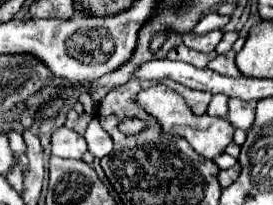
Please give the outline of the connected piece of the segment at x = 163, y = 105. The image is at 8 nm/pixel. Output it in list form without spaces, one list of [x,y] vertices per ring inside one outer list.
[[[155,85],[151,89],[145,89],[137,95],[137,101],[143,105],[143,109],[153,115],[157,119],[159,125],[163,125],[163,129],[167,133],[177,133],[177,135],[183,135],[189,145],[205,159],[215,159],[217,155],[221,155],[225,151],[225,147],[233,141],[233,127],[227,119],[217,119],[217,117],[207,117],[207,115],[201,115],[201,117],[195,117],[191,113],[191,109],[187,107],[187,103],[183,101],[183,97],[179,97],[179,93],[171,91],[169,87],[165,85]]]

